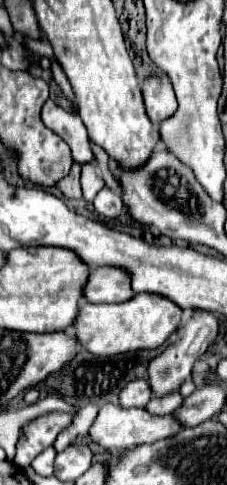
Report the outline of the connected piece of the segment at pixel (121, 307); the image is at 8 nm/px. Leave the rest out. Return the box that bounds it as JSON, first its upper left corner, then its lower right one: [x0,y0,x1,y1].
[75,287,183,357]

